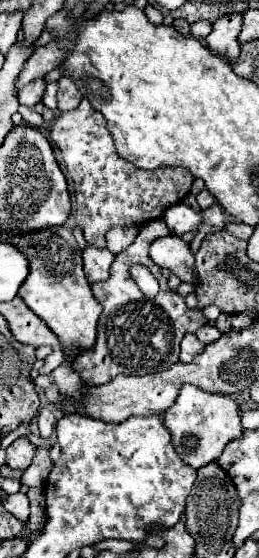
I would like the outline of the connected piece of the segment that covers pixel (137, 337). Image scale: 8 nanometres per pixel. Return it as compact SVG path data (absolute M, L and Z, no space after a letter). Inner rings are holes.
M157 218L149 222L141 232L137 234L135 242L121 254L115 256L115 262L111 266L111 276L107 282L91 284L91 290L95 298L103 306L103 314L99 316L99 328L97 328L97 342L93 352L85 352L79 358L73 360L73 368L85 380L89 386L101 386L111 382L117 374L155 374L171 368L175 362L179 362L179 344L181 338L189 332L197 332L201 326L205 326L209 320L199 310L189 310L185 306L183 296L177 292L173 294L167 288L167 280L161 276L161 268L153 264L149 258L149 246L161 236L167 236L169 228L167 224ZM133 264L143 264L149 268L149 272L159 280L161 290L155 298L147 298L135 280L129 274L129 268Z

